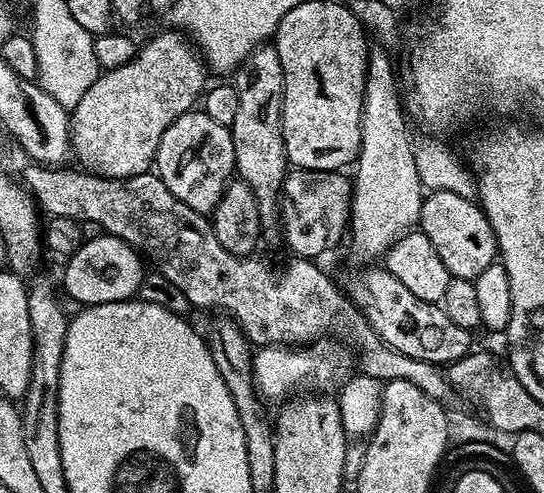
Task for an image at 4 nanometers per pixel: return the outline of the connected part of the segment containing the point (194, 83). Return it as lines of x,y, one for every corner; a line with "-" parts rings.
181,31
162,32
155,40
142,44
133,60
126,65
103,71
88,86
84,98
69,113
70,147
73,159
79,160
81,167
95,176
105,176
108,180
127,180
129,176
151,171
154,156
158,153
160,138
176,118
191,111
199,103
207,87
207,65
196,51
195,45

